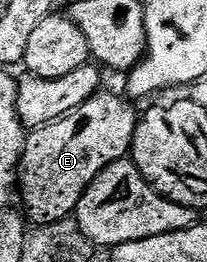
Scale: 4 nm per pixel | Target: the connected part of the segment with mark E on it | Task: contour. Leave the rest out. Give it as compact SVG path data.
M98 92L83 104L79 104L79 108L67 112L67 116L37 130L28 131L19 167L19 202L25 205L24 213L30 223L45 226L70 217L77 209L81 194L92 184L95 176L99 176L103 168L130 157L139 110L133 107L136 105L128 97L120 98L117 94L105 93Z

